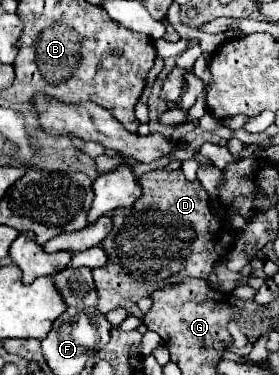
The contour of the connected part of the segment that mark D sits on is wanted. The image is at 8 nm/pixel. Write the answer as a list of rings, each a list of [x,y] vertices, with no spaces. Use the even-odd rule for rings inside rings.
[[[162,169],[150,171],[138,179],[142,187],[142,195],[134,201],[132,207],[116,209],[112,211],[112,231],[110,235],[102,241],[102,249],[108,255],[108,263],[100,269],[94,269],[94,283],[98,291],[98,311],[108,313],[112,309],[124,307],[129,316],[139,317],[144,320],[145,314],[138,309],[137,302],[140,297],[146,297],[152,293],[152,289],[162,289],[172,283],[180,283],[186,277],[196,277],[196,279],[206,279],[208,273],[212,271],[216,257],[210,255],[210,251],[216,251],[216,231],[218,231],[218,251],[222,245],[234,243],[234,231],[230,229],[224,219],[216,217],[210,207],[210,197],[204,191],[200,183],[190,183],[186,181],[182,171],[172,171],[166,173]]]

